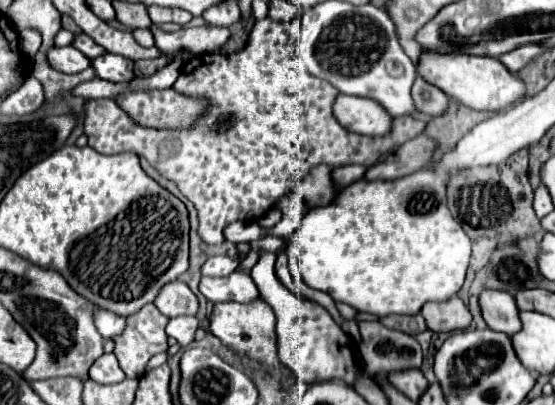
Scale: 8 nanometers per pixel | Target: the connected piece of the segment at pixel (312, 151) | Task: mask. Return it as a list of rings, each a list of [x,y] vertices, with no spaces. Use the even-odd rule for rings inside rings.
[[[264,18],[254,24],[252,36],[244,50],[234,54],[198,54],[184,62],[174,90],[178,90],[184,96],[204,98],[208,102],[206,110],[196,118],[194,126],[190,128],[158,130],[150,126],[138,126],[118,106],[116,100],[86,100],[84,132],[90,138],[90,146],[102,154],[134,152],[146,158],[164,178],[172,180],[178,186],[178,190],[194,204],[194,208],[198,210],[198,236],[202,238],[202,242],[216,246],[226,242],[224,230],[228,224],[258,222],[272,208],[276,208],[282,196],[286,196],[296,184],[300,184],[308,176],[312,166],[364,164],[370,168],[384,152],[424,132],[426,122],[414,120],[412,116],[394,118],[392,132],[384,138],[358,136],[344,130],[332,112],[338,90],[326,80],[308,74],[304,62],[296,58],[296,42],[300,34],[300,18],[284,24]]]

